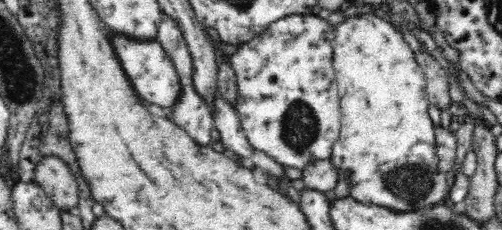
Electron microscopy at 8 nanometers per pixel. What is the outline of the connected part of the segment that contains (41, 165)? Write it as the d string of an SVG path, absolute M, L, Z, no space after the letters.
M58 155L43 157L35 168L33 181L62 211L75 211L79 201L78 182L71 169Z

